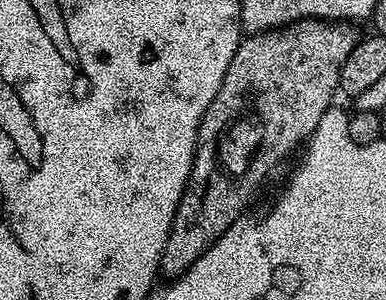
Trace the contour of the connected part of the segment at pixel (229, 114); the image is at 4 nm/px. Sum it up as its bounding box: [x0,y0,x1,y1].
[160,19,360,278]

